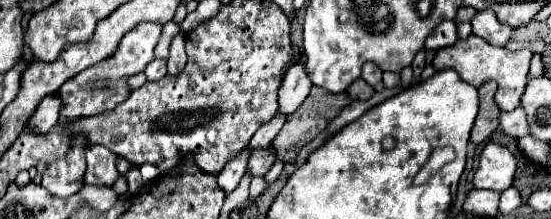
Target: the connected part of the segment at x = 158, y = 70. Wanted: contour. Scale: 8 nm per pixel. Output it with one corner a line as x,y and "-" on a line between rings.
155,59
151,61
147,67
145,67
145,75
147,75
147,81
157,81
161,77
167,75
167,63
163,59

